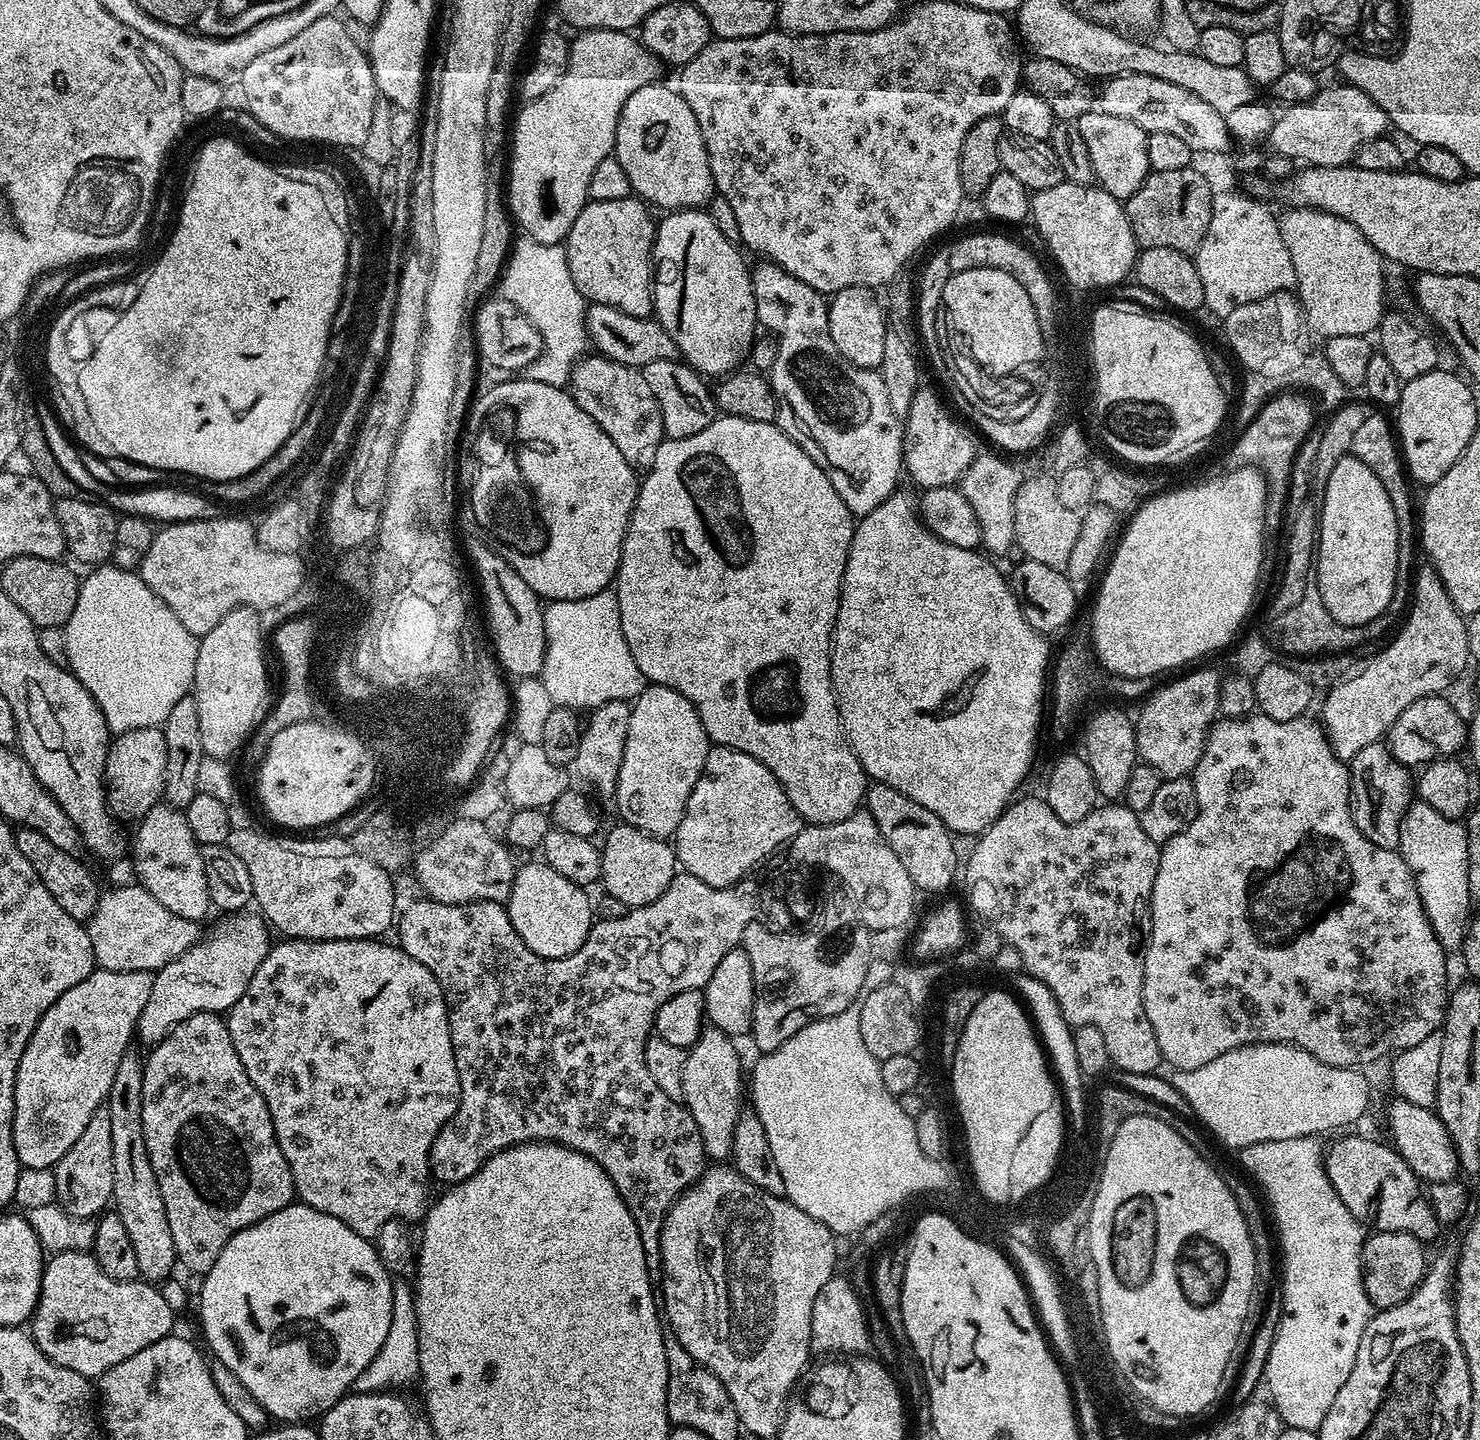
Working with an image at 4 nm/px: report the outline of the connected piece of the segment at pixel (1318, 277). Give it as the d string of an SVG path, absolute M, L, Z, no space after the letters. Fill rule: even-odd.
M1293 207L1288 211L1292 212L1280 220L1280 233L1286 242L1286 250L1290 250L1290 262L1294 262L1295 291L1307 327L1309 324L1320 338L1375 333L1380 327L1380 319L1386 315L1386 264L1380 253L1353 224L1334 214L1319 212L1316 208Z

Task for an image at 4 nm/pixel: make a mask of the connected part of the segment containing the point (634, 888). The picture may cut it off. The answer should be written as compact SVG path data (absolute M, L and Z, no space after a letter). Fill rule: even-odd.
M623 822L612 828L600 848L604 888L625 909L641 908L657 900L676 877L678 861L673 845L667 839L652 836Z

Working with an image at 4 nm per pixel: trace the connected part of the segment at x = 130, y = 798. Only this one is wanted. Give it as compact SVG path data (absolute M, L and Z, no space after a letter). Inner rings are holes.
M159 727L135 728L121 732L111 741L104 767L108 810L117 821L139 821L154 805L161 803L166 782L166 742Z

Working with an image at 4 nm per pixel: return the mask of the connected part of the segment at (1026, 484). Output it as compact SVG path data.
M1025 479L1014 498L1015 547L1021 548L1027 559L1042 562L1042 566L1067 569L1070 552L1078 540L1081 517L1077 509L1062 506L1056 485L1051 479Z

